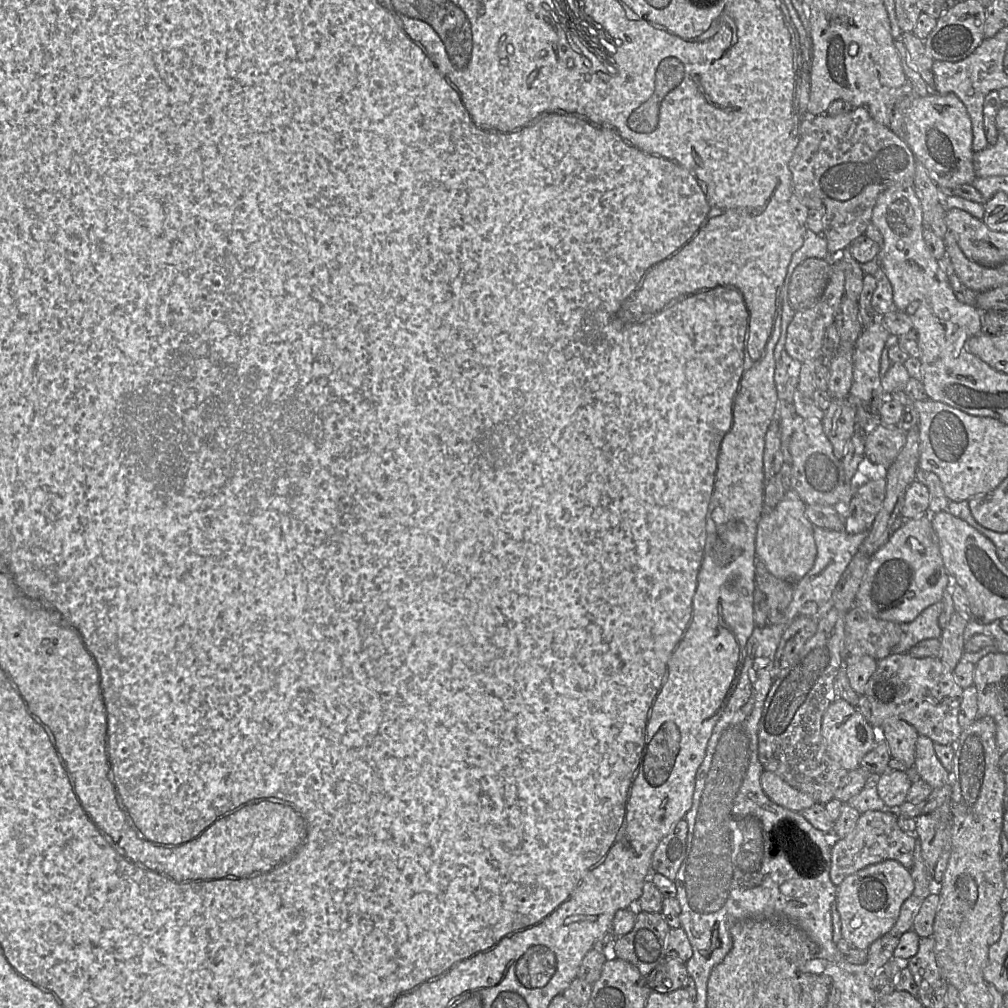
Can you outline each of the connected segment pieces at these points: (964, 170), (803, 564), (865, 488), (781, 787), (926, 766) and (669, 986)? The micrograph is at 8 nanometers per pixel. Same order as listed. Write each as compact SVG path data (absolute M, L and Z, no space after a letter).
M914 93L897 101L893 110L903 114L904 141L939 188L952 188L974 181L977 176L973 165L972 122L965 105L955 94L920 97Z
M791 488L771 512L761 515L758 522L756 559L762 561L772 575L792 584L812 568L817 554L813 525L805 514L806 506Z
M886 479L857 484L848 507L843 507L844 530L849 534L869 531L886 495Z
M771 771L762 772L761 785L765 794L774 803L795 812L800 812L816 803L810 795L795 789Z
M919 735L915 748L915 765L920 778L932 789L950 783L951 775L943 767L934 750L934 742Z
M675 957L665 958L647 976L646 983L651 991L668 993L681 988L688 978L685 963Z

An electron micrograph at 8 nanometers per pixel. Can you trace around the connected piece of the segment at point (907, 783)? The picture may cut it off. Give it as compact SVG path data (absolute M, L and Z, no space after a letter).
M889 769L876 781L878 795L889 809L897 809L906 801L912 782L905 771Z

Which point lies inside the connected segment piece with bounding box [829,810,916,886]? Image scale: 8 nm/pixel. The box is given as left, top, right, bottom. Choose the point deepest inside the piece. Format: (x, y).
(877, 837)

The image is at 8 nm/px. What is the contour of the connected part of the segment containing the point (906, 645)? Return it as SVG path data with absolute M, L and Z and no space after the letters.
M937 602L923 610L914 621L900 624L900 641L893 647L891 654L907 653L911 647L925 639L940 639L942 628L938 618L943 608L943 603Z

